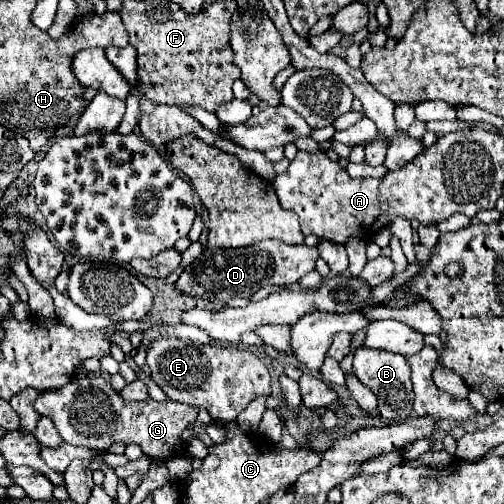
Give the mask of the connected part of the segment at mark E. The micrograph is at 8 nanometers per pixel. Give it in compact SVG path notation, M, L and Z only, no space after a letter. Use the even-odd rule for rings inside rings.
M157 337L147 347L147 365L153 381L169 395L171 401L205 407L213 419L231 423L259 395L271 393L269 371L251 351L237 347L195 345L179 337Z

